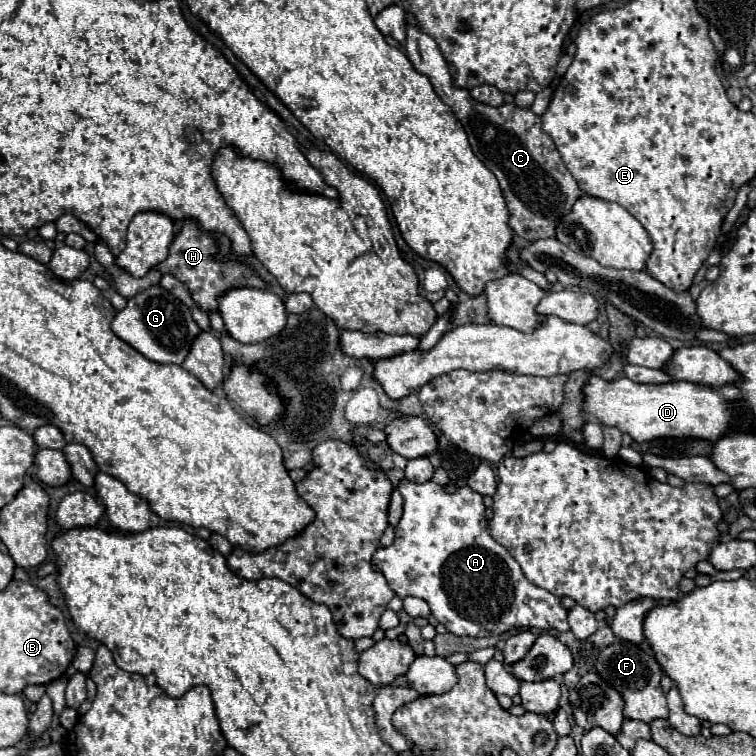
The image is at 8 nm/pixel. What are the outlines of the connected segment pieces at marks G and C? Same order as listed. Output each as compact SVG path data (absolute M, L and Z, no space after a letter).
M153 285L137 297L131 297L127 301L127 307L115 315L113 333L117 333L117 337L121 337L125 343L129 343L151 361L181 365L191 349L193 339L201 333L201 329L193 321L191 311L183 301L179 301L163 287Z
M413 15L407 17L407 41L405 51L413 67L427 75L435 93L445 101L455 117L463 123L473 153L483 161L483 165L495 173L503 197L507 199L507 207L511 213L509 225L511 229L525 241L539 241L547 237L555 237L557 221L569 213L573 203L583 195L577 181L565 167L553 139L541 129L541 119L529 107L517 107L515 103L503 103L499 107L491 107L479 101L473 101L467 89L457 89L453 85L449 67L437 49L437 43L415 27Z

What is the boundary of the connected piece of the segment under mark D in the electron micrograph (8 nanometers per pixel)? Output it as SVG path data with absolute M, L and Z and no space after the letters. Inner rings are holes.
M591 375L583 385L583 411L593 415L599 423L617 427L621 433L629 433L637 443L659 437L699 437L715 441L731 427L729 401L739 397L735 385L709 387L689 381L673 381L663 385L643 385L617 377L605 381L599 375Z

